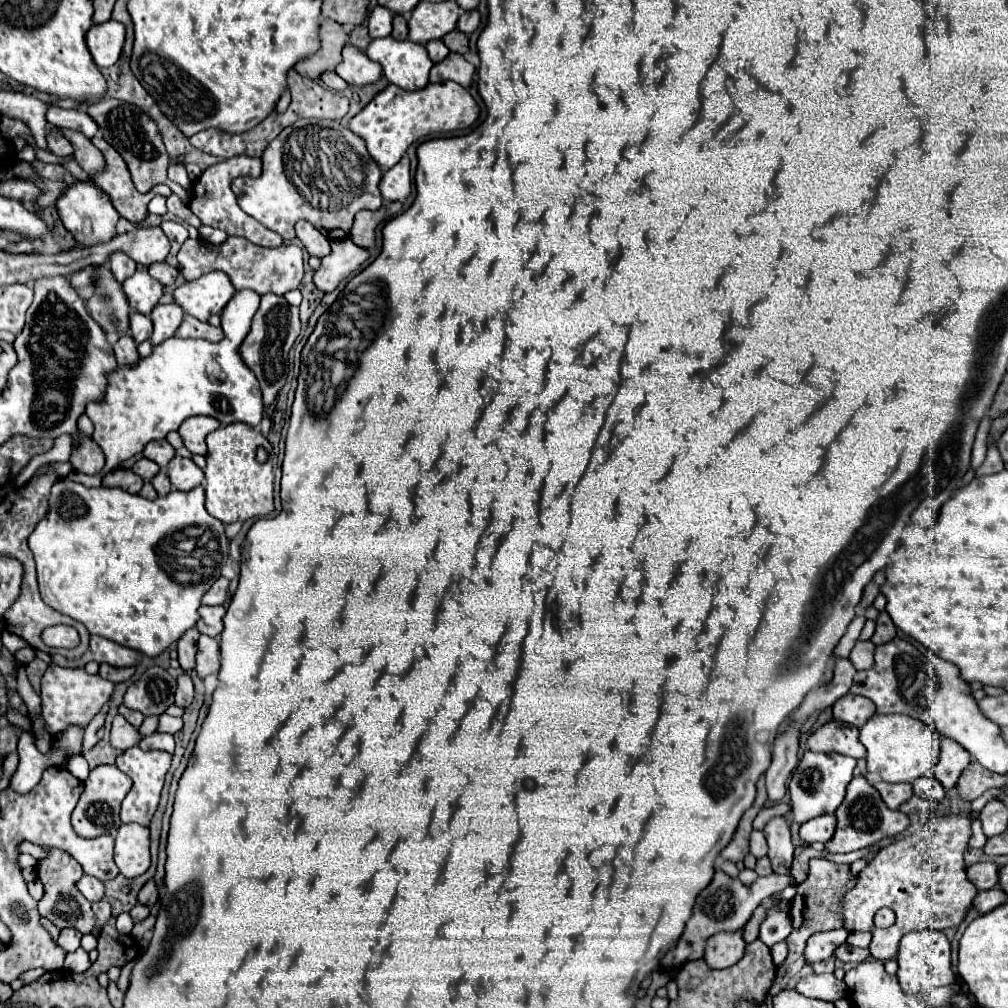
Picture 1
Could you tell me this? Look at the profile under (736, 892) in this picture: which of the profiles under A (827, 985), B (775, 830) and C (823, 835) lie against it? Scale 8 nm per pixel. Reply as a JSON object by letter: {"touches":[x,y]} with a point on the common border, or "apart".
{"A":"apart","B":{"touches":[779,873]},"C":"apart"}

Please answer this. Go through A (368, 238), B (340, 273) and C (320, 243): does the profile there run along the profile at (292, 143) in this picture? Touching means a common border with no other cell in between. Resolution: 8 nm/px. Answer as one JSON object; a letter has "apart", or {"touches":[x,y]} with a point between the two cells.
{"A":{"touches":[361,210]},"B":{"touches":[339,238]},"C":{"touches":[314,228]}}

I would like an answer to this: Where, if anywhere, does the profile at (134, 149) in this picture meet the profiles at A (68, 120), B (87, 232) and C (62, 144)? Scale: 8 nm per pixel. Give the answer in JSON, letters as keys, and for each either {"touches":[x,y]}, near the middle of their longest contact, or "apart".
{"A":{"touches":[92,118]},"B":"apart","C":"apart"}

